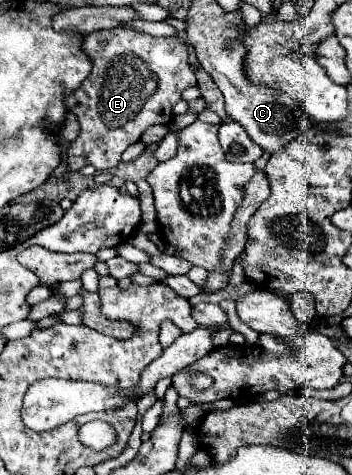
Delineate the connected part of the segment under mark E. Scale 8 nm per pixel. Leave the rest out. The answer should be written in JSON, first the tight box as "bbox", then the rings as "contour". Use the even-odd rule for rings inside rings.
{"bbox":[65,29,195,171],"contour":[[[129,29],[93,31],[83,39],[83,53],[93,61],[93,69],[83,85],[65,95],[65,105],[77,115],[81,131],[67,149],[69,171],[85,165],[111,169],[121,161],[123,151],[141,141],[145,129],[173,121],[173,107],[181,93],[195,83],[187,63],[187,45],[179,37],[151,37]]]}

